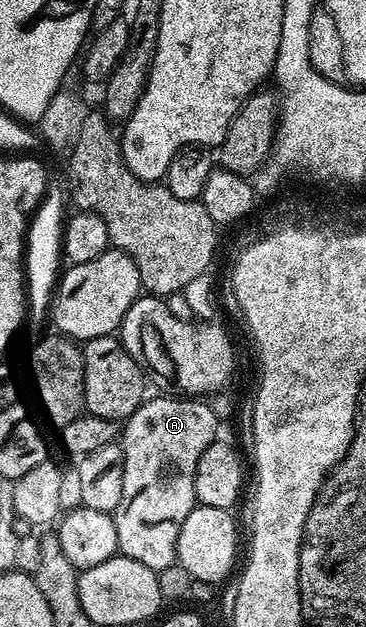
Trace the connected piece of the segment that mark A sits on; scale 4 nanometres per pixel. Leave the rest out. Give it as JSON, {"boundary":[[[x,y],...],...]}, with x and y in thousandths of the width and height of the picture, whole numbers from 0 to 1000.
{"boundary":[[[429,632],[421,638],[399,636],[393,643],[339,671],[325,707],[342,735],[336,737],[336,794],[325,794],[325,807],[303,818],[314,833],[314,853],[325,856],[320,879],[347,890],[369,890],[369,896],[391,896],[418,912],[448,914],[448,906],[484,900],[484,860],[489,845],[538,804],[533,788],[533,743],[544,743],[544,730],[555,730],[555,718],[596,700],[598,671],[579,659],[568,643],[538,635],[489,635],[473,632]]]}

